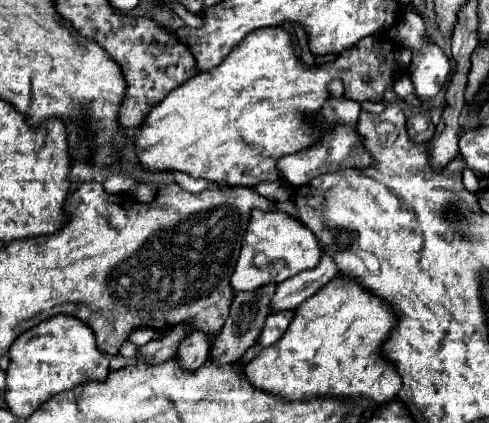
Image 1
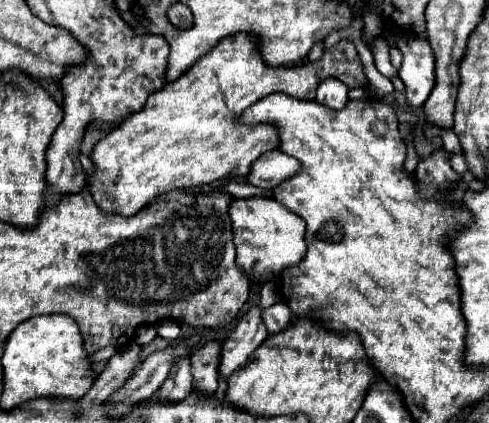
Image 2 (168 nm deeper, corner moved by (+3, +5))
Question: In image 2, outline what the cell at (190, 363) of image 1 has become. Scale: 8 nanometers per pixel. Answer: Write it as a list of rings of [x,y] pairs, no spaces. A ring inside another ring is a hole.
[[[185,356],[173,362],[173,370],[169,372],[163,386],[157,390],[157,396],[163,400],[179,402],[189,394],[191,388],[193,388],[193,376],[191,376],[191,366],[189,366],[189,356]]]

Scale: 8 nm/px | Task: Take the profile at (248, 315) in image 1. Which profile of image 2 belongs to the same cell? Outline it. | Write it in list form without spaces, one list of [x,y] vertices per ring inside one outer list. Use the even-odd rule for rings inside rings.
[[[207,340],[199,352],[191,352],[193,388],[199,390],[201,394],[211,394],[217,390],[219,354],[221,354],[219,340]]]

